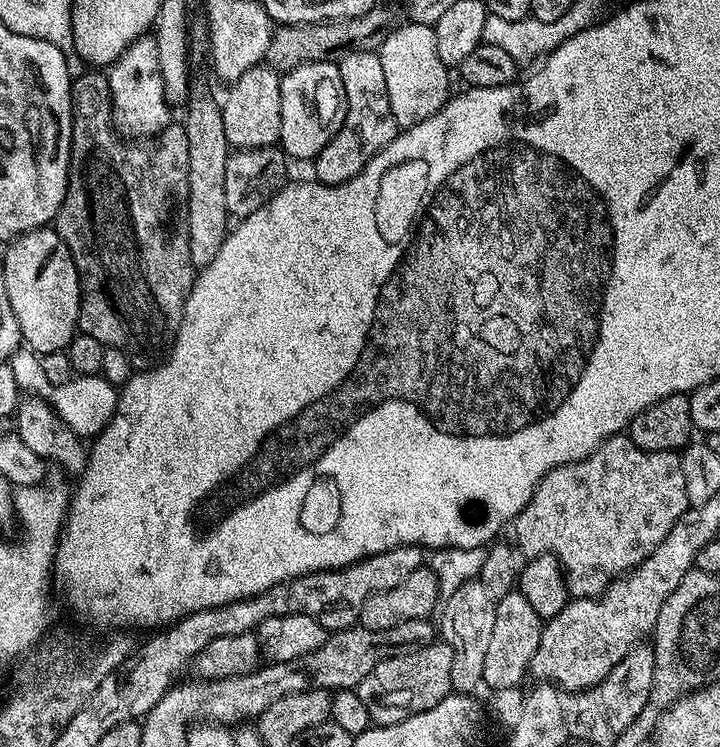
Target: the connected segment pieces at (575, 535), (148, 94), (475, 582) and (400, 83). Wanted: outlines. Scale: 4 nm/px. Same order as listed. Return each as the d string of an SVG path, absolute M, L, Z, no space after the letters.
M617 434L603 440L586 458L558 466L540 479L540 485L534 490L530 502L515 518L516 540L514 539L514 544L521 553L524 551L523 555L528 558L542 554L556 556L560 559L560 565L564 567L564 577L568 583L569 593L576 598L595 598L601 596L619 576L637 568L660 545L662 538L666 538L666 534L670 534L670 526L674 526L674 522L678 522L678 518L682 518L682 514L689 506L686 477L682 474L682 462L679 455L676 452L647 452L639 448L633 440L628 439L627 435Z
M155 35L139 36L107 69L112 91L112 123L124 138L151 138L173 123L173 109L162 90L162 70L158 68Z
M479 578L466 581L448 600L443 601L438 619L438 636L443 643L454 650L454 662L450 666L450 682L453 689L460 694L472 694L484 683L482 666L486 662L486 653L490 646L490 637L494 630L494 610L496 600L490 598L486 586Z
M401 23L392 29L378 49L382 71L386 73L386 90L390 94L390 110L394 110L397 129L413 128L430 118L450 98L450 69L438 58L434 27L430 24Z

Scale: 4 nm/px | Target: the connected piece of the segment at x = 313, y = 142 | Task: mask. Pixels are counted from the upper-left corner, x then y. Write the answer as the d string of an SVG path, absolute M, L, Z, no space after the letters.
M310 62L294 70L284 72L280 77L282 94L282 130L278 141L285 156L296 160L315 161L316 155L338 134L346 118L344 87L339 63Z

